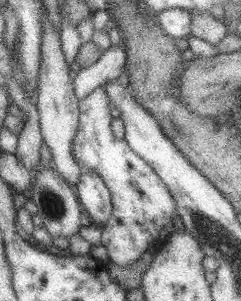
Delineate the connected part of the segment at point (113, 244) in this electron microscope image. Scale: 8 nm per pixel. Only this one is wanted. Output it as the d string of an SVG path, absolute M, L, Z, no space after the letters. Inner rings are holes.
M104 85L79 101L79 110L79 130L72 138L72 155L82 172L96 171L104 179L113 204L112 216L102 225L101 244L109 252L109 262L130 266L146 251L159 247L160 231L165 224L172 222L177 210L176 200L162 178L130 148L126 139L114 136L111 128L114 120L112 103Z

